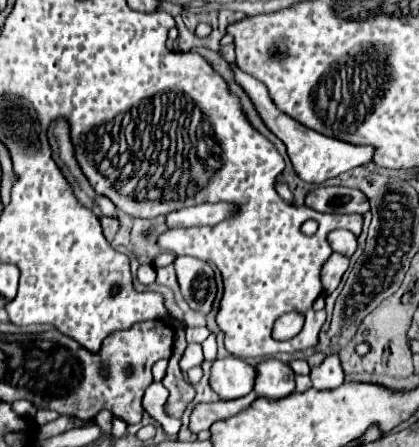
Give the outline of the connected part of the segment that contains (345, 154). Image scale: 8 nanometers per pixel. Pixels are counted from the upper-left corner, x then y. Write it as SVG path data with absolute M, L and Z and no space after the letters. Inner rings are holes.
M230 64L230 70L234 74L234 80L244 88L244 92L248 94L248 98L252 100L258 116L262 118L262 122L266 124L266 128L278 136L286 148L288 148L288 156L292 160L292 166L294 166L294 172L304 180L304 182L310 182L310 184L320 184L328 178L334 178L346 170L352 170L356 166L364 166L372 160L372 154L374 154L374 148L372 146L354 146L354 144L348 144L348 142L340 142L340 140L334 140L334 138L328 138L328 136L322 136L306 126L302 126L300 122L292 120L290 116L286 116L284 112L280 112L274 102L270 100L268 96L268 90L262 82L258 82L256 78L248 76L246 72L242 72L236 64Z

